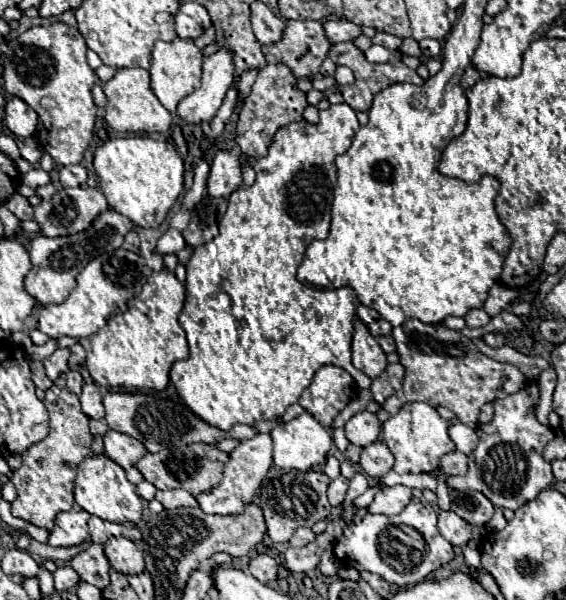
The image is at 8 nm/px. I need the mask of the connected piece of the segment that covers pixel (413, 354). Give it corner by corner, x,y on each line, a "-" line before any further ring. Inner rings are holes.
405,320
393,328
393,338
401,364
405,366
403,388
389,396
383,408
393,416
407,402
427,402
431,406
449,408
465,426
477,428
479,408
485,402
505,398
507,394
519,392
527,386
525,374
513,366
487,358
477,346
461,332
449,330
443,324
423,324
419,320

